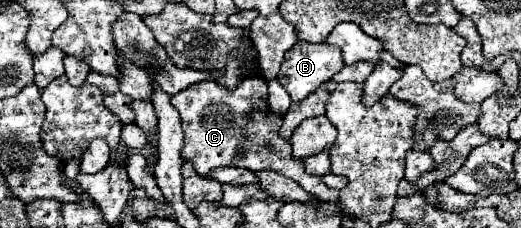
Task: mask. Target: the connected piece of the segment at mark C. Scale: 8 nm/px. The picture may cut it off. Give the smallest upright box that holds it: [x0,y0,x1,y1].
[172,77,268,177]

